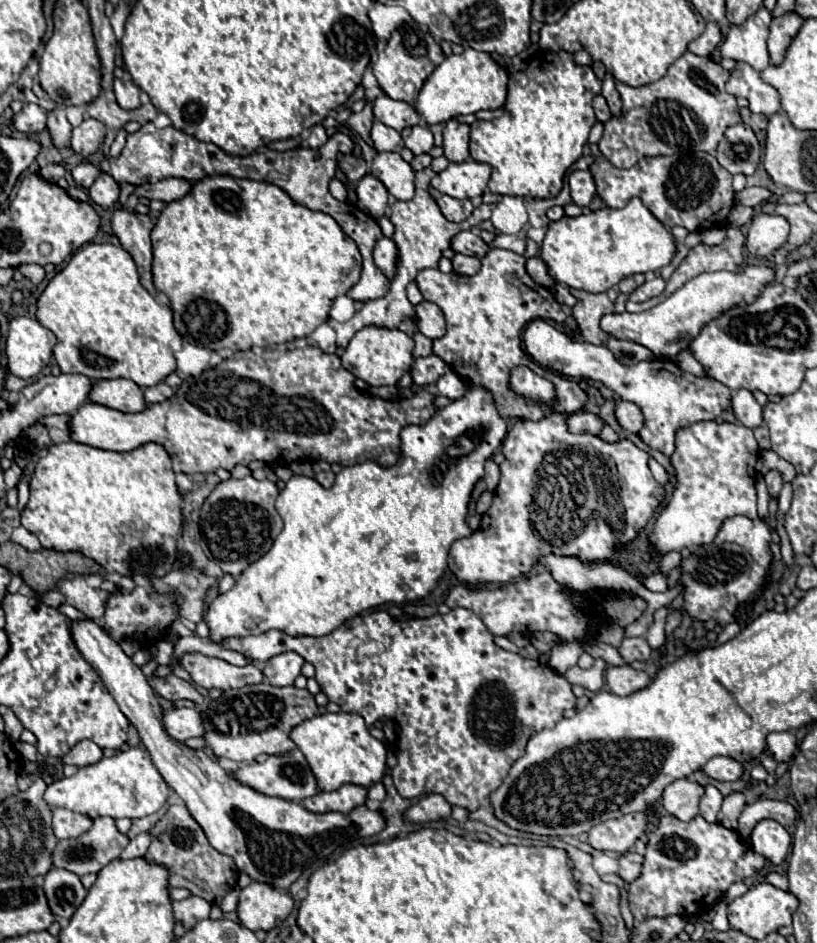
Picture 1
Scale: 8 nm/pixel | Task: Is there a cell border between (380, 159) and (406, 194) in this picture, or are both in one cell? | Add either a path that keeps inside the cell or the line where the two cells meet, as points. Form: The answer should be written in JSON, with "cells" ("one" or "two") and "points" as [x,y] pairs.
{"cells":"one","points":[[398,188]]}

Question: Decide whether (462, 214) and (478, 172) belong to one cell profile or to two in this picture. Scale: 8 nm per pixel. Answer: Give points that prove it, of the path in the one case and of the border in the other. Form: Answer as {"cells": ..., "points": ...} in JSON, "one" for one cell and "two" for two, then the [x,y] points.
{"cells":"two","points":[[430,187],[434,187],[435,189],[437,189],[437,191],[440,191],[445,195],[449,195],[449,197],[455,197],[455,199],[471,200]]}

